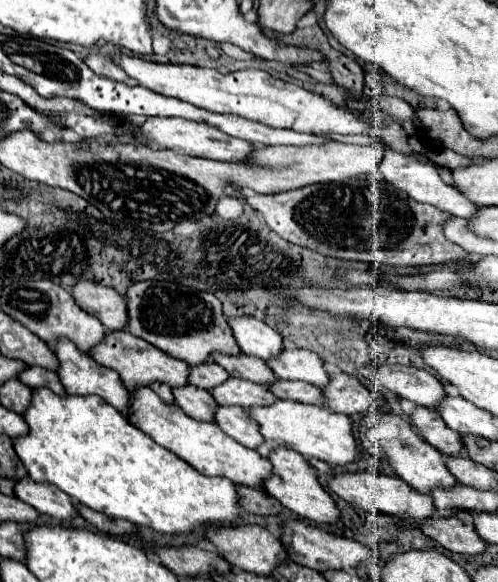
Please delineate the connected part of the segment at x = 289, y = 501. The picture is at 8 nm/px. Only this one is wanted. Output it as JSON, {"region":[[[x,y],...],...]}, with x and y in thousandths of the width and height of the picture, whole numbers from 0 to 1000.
{"region":[[[556,768],[536,782],[536,789],[548,799],[548,813],[528,826],[528,833],[544,854],[552,854],[568,871],[584,875],[600,888],[629,899],[673,899],[681,892],[677,868],[669,864],[665,851],[641,833],[637,816],[624,813],[624,799],[616,796],[612,785],[604,785],[600,778],[588,778],[584,771]]]}

